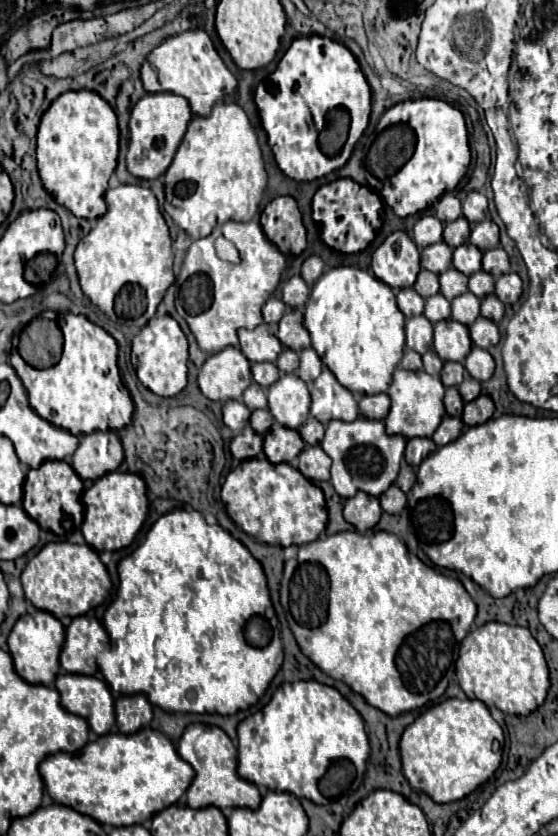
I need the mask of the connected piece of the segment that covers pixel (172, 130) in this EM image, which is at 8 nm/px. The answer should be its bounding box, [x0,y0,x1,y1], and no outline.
[127,92,191,180]

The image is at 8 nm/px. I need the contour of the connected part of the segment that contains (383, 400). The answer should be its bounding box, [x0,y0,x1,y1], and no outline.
[359,394,389,420]

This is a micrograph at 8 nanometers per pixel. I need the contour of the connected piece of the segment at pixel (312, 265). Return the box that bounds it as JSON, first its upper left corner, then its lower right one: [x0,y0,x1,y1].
[301,256,323,288]

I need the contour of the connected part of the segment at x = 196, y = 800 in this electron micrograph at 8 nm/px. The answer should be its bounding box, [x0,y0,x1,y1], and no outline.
[177,724,261,810]

